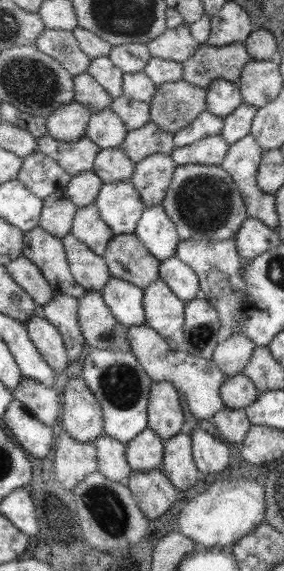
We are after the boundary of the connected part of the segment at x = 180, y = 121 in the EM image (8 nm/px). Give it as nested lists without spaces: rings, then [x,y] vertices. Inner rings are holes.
[[[184,80],[159,85],[151,101],[151,120],[160,125],[163,130],[177,132],[205,111],[205,100],[205,89]]]

